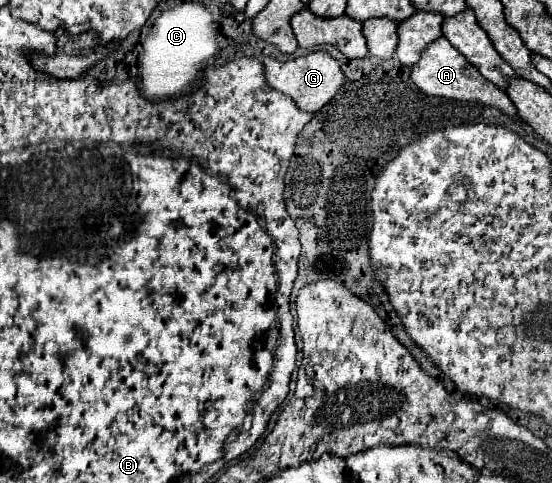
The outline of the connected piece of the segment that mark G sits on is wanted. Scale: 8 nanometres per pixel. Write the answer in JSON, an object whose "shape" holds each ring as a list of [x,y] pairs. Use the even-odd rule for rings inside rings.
{"shape":[[[311,52],[307,56],[287,60],[287,62],[279,62],[279,60],[267,56],[261,62],[265,66],[267,84],[271,88],[275,88],[277,92],[287,94],[289,98],[293,98],[297,108],[305,110],[305,112],[321,110],[337,94],[337,90],[345,82],[345,76],[343,76],[343,72],[339,68],[339,62],[335,58],[331,58],[327,52]]]}

